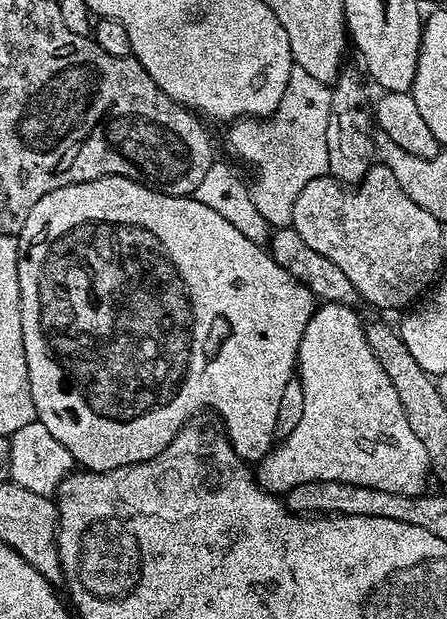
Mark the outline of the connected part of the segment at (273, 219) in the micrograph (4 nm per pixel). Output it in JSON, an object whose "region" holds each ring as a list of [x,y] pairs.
{"region":[[[294,65],[287,83],[287,91],[276,112],[264,119],[238,120],[230,128],[234,128],[229,133],[230,139],[241,141],[251,160],[265,161],[265,166],[257,173],[257,182],[252,182],[251,194],[259,214],[263,215],[263,219],[274,230],[292,226],[293,208],[295,199],[299,199],[299,191],[303,191],[303,187],[307,187],[307,183],[311,183],[313,179],[319,179],[329,173],[327,127],[332,113],[332,95],[333,90],[326,82],[314,79],[312,75],[307,75],[307,71],[303,71],[303,67]]]}

